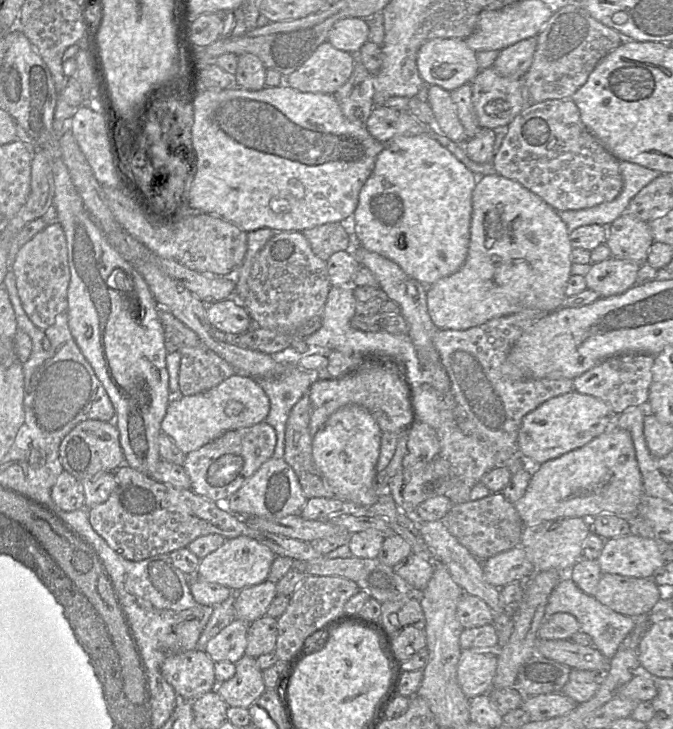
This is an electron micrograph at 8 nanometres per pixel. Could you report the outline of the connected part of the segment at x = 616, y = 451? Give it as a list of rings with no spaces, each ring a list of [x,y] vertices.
[[[612,425],[586,445],[532,469],[525,494],[513,505],[524,526],[571,517],[591,521],[601,513],[612,513],[626,520],[639,536],[655,536],[639,510],[642,495],[642,477],[632,437],[627,430]]]

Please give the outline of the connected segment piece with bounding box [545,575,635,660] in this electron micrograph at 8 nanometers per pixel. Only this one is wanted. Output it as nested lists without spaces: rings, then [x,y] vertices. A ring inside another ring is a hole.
[[[563,576],[551,592],[545,608],[545,618],[555,613],[569,613],[579,624],[580,631],[592,637],[595,648],[608,660],[616,653],[618,646],[634,628],[635,619],[617,613],[601,604],[594,596],[584,593],[569,576]]]

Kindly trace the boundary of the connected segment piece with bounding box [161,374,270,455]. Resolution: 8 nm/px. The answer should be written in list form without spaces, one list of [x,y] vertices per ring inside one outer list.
[[[234,374],[208,391],[190,396],[178,395],[168,404],[161,422],[161,432],[169,436],[185,454],[195,451],[228,431],[247,428],[263,422],[269,413],[269,399],[252,377]]]

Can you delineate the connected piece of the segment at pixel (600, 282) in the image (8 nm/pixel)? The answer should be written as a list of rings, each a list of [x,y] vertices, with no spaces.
[[[612,256],[598,263],[591,263],[589,272],[584,276],[587,289],[595,291],[601,298],[624,293],[635,285],[639,268],[640,264],[636,262]]]

